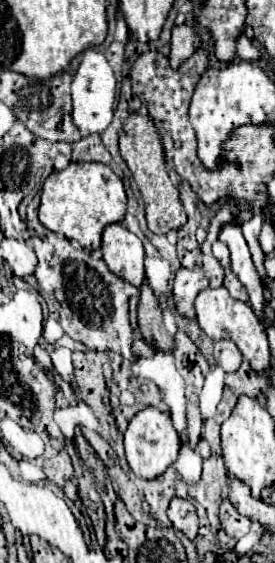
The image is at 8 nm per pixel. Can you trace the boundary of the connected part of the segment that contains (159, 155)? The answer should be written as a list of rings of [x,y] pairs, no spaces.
[[[130,114],[124,122],[124,132],[120,136],[120,154],[124,162],[128,164],[134,182],[138,184],[138,190],[146,204],[146,220],[148,228],[154,234],[166,234],[172,228],[182,228],[186,224],[186,214],[180,202],[178,188],[170,182],[166,162],[164,162],[164,146],[160,140],[160,134],[152,122],[150,116]]]

